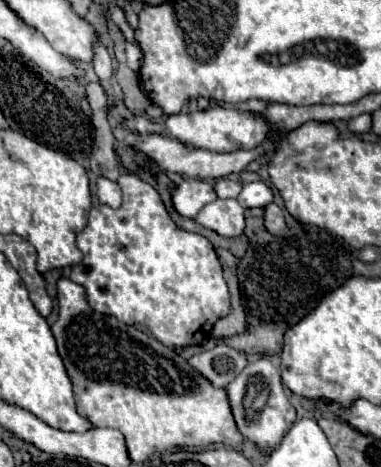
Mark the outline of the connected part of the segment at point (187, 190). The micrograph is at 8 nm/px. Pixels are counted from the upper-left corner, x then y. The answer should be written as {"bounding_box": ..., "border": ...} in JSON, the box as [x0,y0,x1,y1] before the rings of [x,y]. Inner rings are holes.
{"bounding_box":[172,178,216,218],"border":[[[182,178],[176,184],[176,190],[172,192],[172,204],[176,212],[184,218],[194,218],[198,210],[216,200],[216,192],[208,180],[198,180],[198,178]]]}

